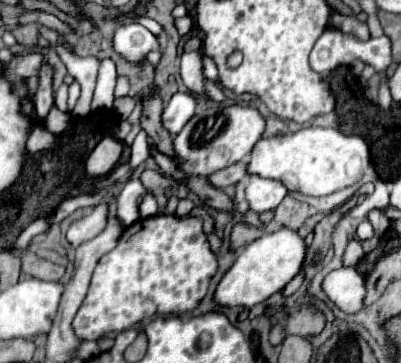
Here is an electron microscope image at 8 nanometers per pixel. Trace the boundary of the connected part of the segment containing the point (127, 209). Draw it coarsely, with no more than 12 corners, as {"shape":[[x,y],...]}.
{"shape":[[129,180],[117,198],[125,228],[139,220],[137,200],[145,188]]}

